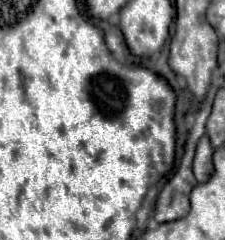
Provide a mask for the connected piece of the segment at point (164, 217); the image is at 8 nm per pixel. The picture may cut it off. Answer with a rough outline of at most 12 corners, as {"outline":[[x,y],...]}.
{"outline":[[189,144],[175,174],[155,204],[157,222],[189,214],[189,192],[197,186]]}

